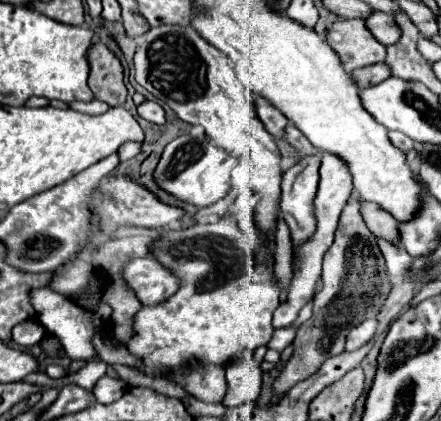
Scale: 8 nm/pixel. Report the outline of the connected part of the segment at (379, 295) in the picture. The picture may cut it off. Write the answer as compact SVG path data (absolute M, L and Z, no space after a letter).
M350 194L340 214L336 240L324 256L322 290L314 296L312 318L296 330L294 354L276 378L274 392L286 394L292 384L312 376L326 358L342 354L348 332L356 328L356 324L362 324L368 318L376 318L376 312L380 312L380 308L384 306L390 290L392 284L386 274L384 256L378 248L378 238L364 224L364 218L360 214L360 198L356 194Z

